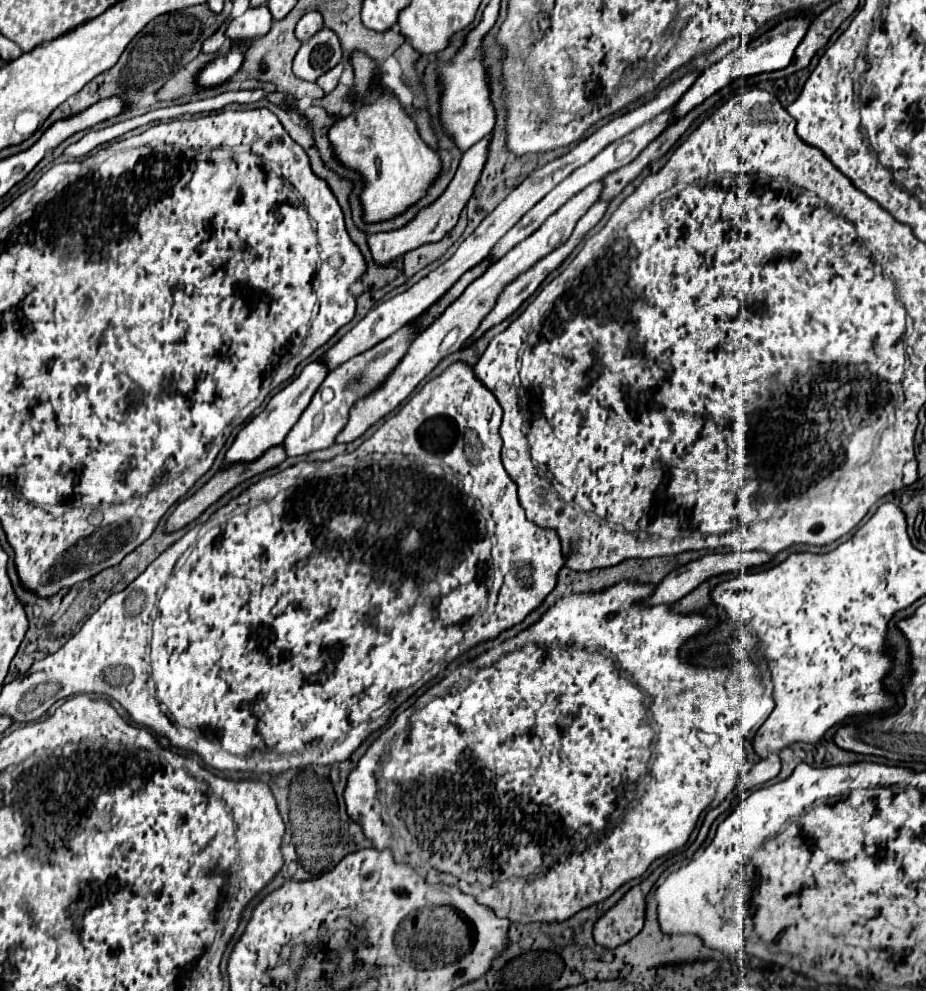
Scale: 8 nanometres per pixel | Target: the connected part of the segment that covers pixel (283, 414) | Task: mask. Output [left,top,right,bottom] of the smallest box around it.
[224,359,328,465]

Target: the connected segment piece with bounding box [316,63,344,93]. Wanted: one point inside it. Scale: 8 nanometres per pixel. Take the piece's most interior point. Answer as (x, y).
(329, 80)

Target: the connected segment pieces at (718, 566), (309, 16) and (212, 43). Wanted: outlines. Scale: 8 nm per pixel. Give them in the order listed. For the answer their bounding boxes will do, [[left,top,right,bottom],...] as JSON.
[[644,551,772,607],[296,11,322,41],[202,19,228,53]]

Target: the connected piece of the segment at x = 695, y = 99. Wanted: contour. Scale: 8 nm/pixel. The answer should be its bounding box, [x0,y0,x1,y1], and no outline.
[672,17,812,123]

